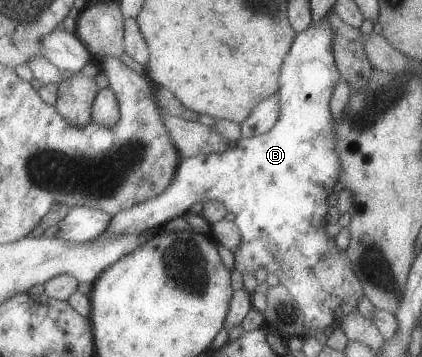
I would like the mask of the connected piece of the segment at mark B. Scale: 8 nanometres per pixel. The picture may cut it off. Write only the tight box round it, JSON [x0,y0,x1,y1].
[95,16,363,338]

